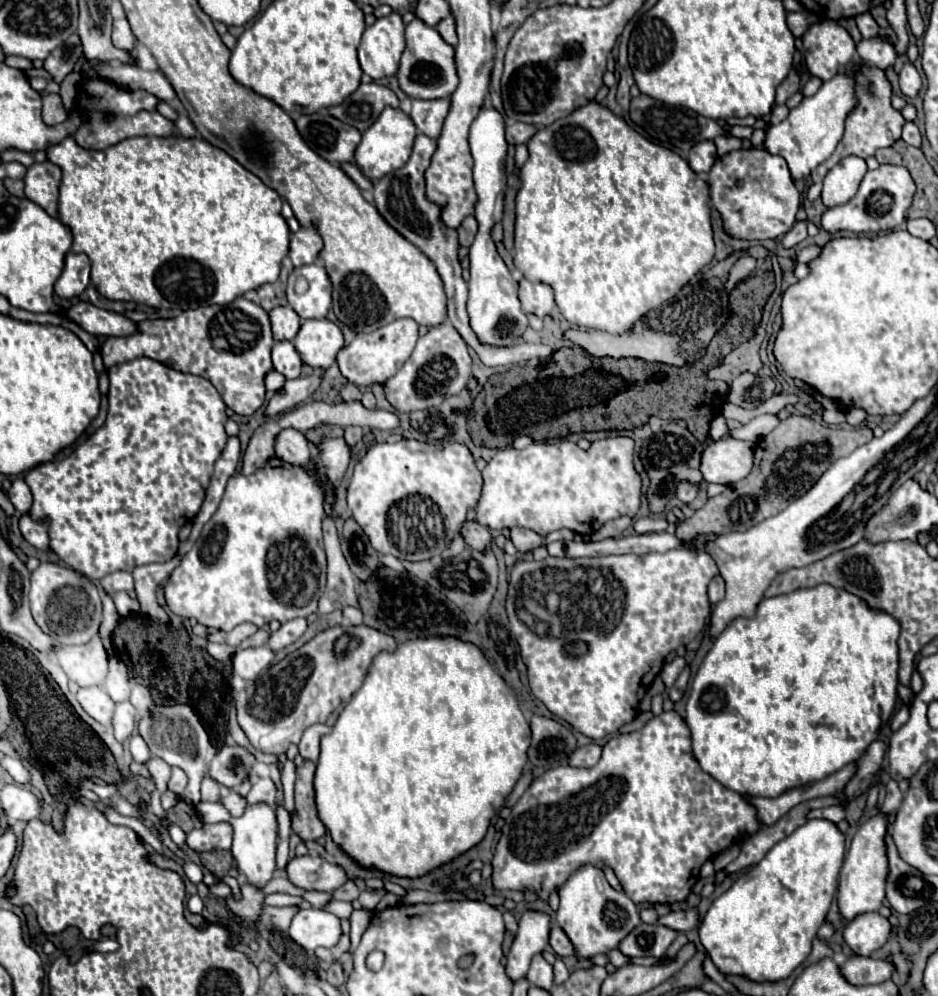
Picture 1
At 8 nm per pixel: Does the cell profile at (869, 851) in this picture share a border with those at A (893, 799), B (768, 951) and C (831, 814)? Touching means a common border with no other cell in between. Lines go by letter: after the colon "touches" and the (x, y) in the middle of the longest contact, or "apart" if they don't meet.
A: touches (886, 812)
B: touches (839, 873)
C: apart

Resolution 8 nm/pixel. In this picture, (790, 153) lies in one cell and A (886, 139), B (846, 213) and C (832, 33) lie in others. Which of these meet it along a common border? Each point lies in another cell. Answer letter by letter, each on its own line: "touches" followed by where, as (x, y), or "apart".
A: touches (843, 125)
B: apart
C: touches (832, 77)

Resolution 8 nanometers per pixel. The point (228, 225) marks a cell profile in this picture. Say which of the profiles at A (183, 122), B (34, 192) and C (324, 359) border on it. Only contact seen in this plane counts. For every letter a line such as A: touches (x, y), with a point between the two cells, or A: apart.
A: touches (183, 135)
B: touches (59, 183)
C: apart

